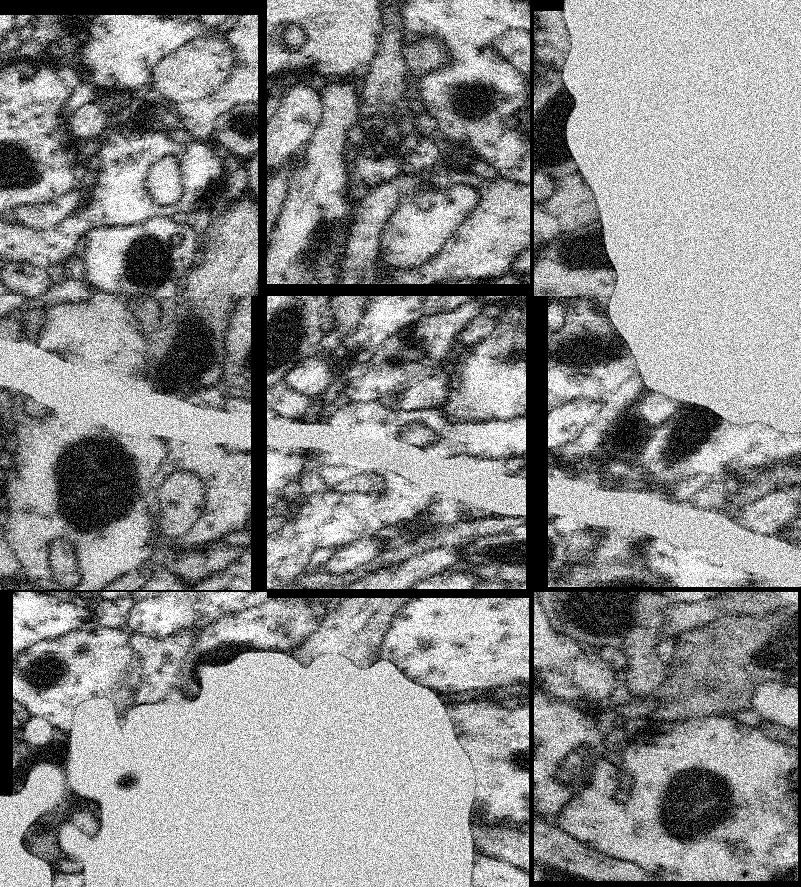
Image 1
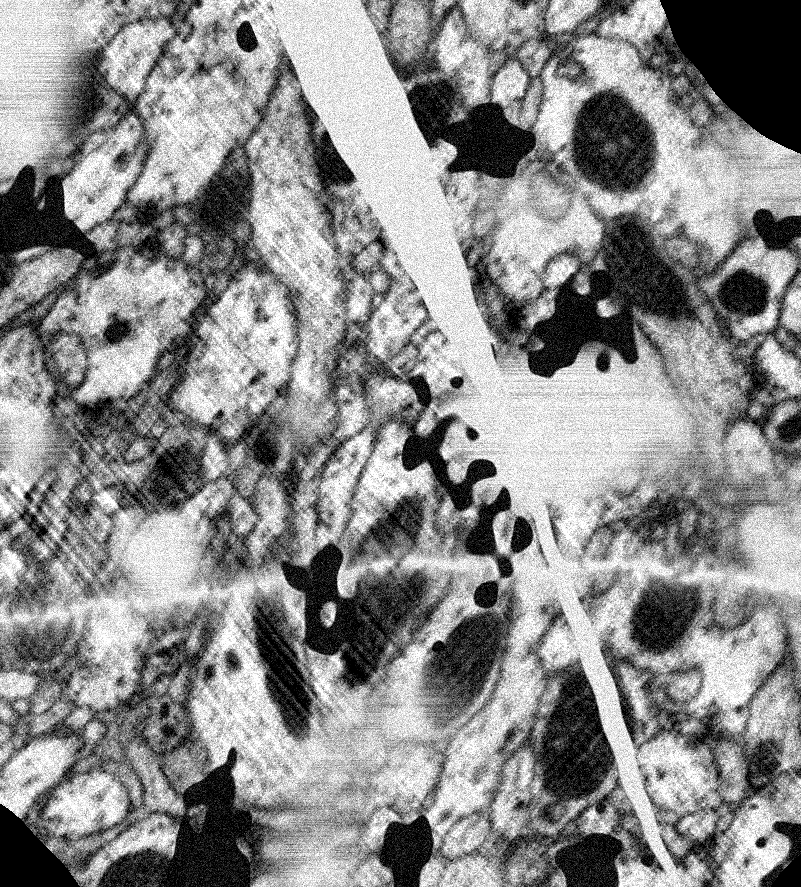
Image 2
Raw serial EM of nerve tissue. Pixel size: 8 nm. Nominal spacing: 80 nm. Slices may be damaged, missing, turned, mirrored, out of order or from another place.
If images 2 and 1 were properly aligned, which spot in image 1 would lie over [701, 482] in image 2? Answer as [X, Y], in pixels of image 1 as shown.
[342, 133]

